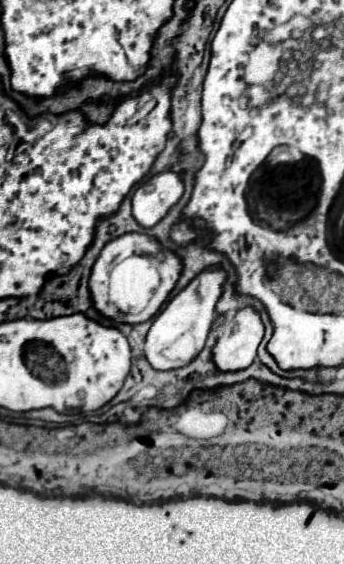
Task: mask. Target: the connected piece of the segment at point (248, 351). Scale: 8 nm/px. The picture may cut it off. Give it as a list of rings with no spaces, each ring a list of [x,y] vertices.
[[[251,305],[239,309],[213,347],[217,369],[237,371],[249,367],[257,357],[257,347],[263,335],[265,327],[257,309]]]

